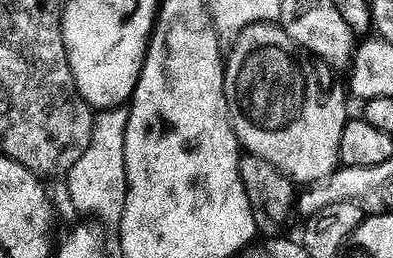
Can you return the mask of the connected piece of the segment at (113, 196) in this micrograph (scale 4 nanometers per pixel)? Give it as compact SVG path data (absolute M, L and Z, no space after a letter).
M127 106L97 112L94 117L92 143L81 156L80 162L66 176L68 193L75 209L86 215L98 215L103 224L112 227L117 226L123 217L128 193L125 135L129 115Z

